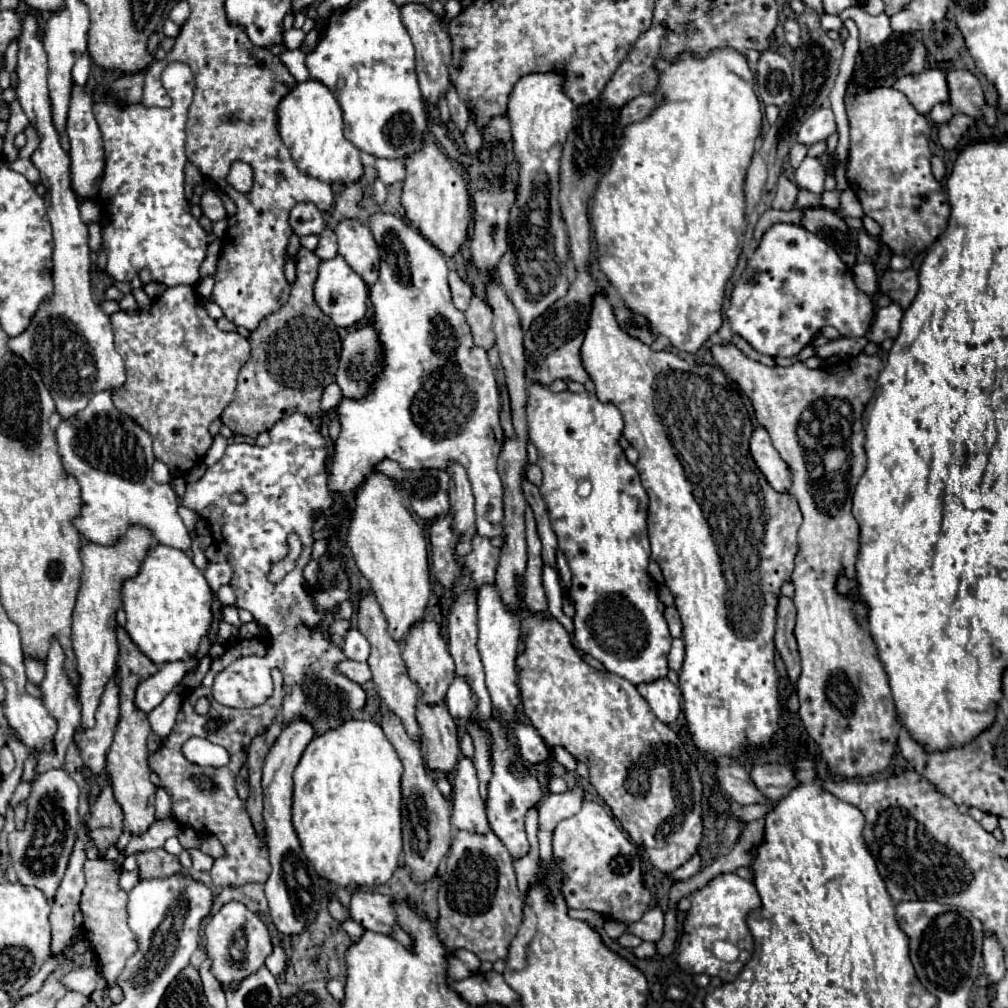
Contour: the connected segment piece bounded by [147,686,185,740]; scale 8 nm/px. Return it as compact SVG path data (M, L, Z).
M177 686L177 688L173 688L173 692L167 694L167 698L153 712L147 714L153 732L161 740L167 740L167 736L171 734L171 730L175 726L175 716L179 712L179 706L181 706L183 698L185 698L185 690L181 686Z

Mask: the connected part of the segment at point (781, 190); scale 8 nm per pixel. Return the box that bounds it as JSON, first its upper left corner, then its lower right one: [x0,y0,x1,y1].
[773,174,797,210]

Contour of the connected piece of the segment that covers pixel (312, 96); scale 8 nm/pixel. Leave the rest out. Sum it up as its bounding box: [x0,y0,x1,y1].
[277,80,363,182]

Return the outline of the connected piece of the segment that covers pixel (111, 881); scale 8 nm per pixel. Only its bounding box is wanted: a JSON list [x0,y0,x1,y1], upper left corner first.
[81,860,137,982]

